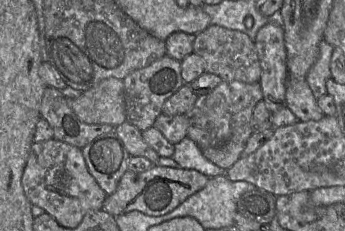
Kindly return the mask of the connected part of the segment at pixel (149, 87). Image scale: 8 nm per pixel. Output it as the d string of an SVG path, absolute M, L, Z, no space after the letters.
M168 55L133 71L123 79L123 82L126 121L142 132L154 126L156 118L162 113L165 101L185 84L181 76L181 62Z

